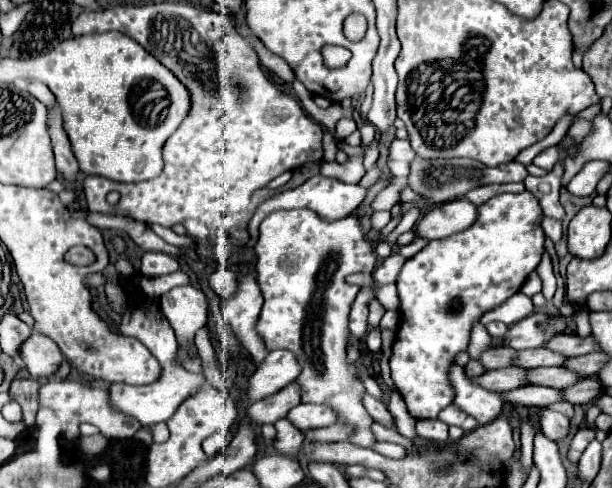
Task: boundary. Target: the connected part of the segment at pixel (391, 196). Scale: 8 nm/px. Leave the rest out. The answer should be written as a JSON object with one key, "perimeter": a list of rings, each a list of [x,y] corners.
{"perimeter":[[[390,183],[386,189],[382,189],[380,193],[378,193],[378,197],[374,199],[374,203],[372,203],[372,209],[374,211],[380,211],[380,209],[392,209],[398,201],[400,201],[400,191],[402,191],[404,187],[400,185],[400,183]]]}

